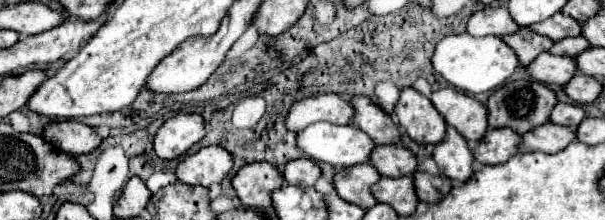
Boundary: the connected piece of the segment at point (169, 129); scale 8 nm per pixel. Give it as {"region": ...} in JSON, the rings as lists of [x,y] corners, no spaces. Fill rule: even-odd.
{"region":[[[176,113],[164,121],[154,137],[154,151],[160,159],[182,157],[206,135],[206,123],[198,113]]]}

